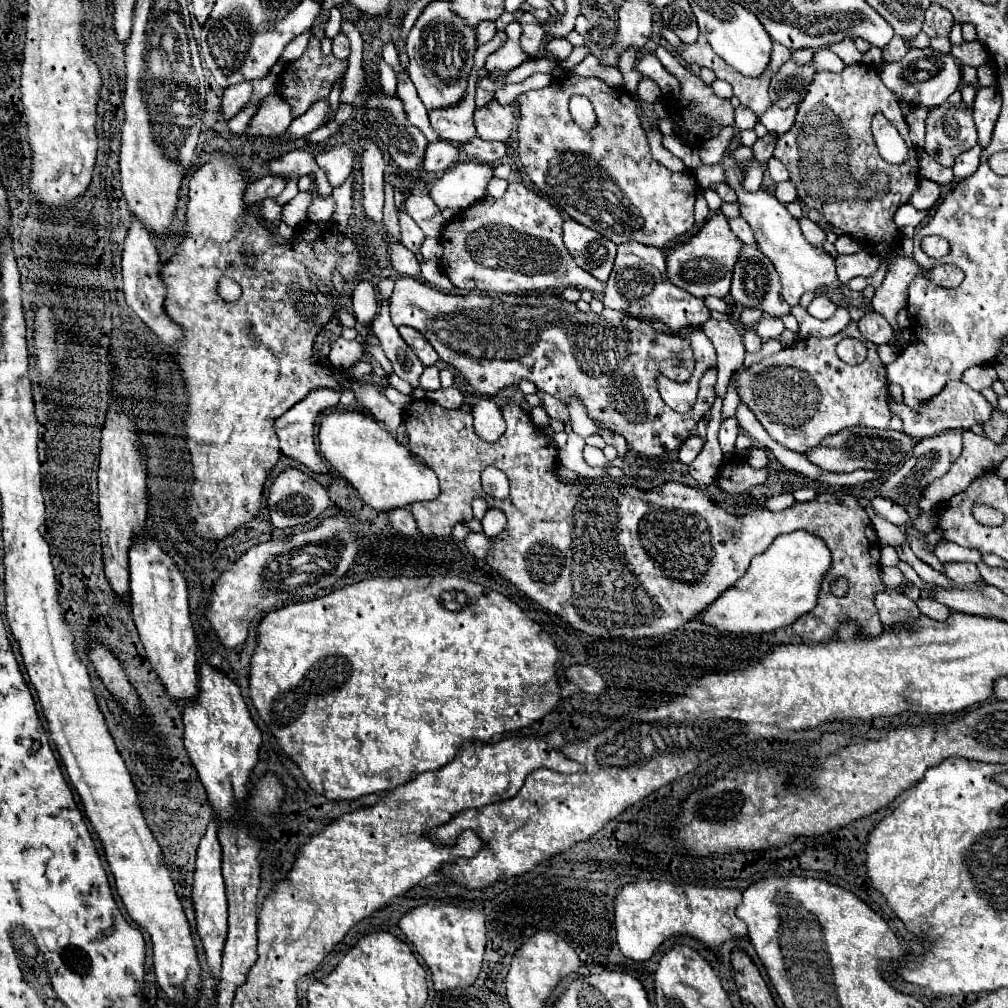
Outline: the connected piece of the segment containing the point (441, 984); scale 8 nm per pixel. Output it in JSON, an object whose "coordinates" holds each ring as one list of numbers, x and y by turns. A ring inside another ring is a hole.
{"coordinates":[[427,903,407,911,399,919,399,927,413,943,415,951,423,957,437,991,467,987,475,983,487,941,485,915,481,911,447,903]]}

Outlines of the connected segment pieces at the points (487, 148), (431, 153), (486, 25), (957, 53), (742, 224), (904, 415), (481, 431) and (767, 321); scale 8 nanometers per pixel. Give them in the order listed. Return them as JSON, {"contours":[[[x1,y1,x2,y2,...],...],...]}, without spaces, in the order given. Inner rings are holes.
{"contours":[[[481,137,469,139,465,143,461,143,461,149,475,161,479,163,487,163,493,165,497,161,501,161,507,153,507,145,505,143,493,143,493,141,483,141]],[[449,141,429,143,427,151,425,151,423,169,431,171,431,173,443,173,457,163,457,157,459,157,459,149,453,143,449,143]],[[481,21,481,23,477,25,477,45,483,45,483,43,491,41,495,33,497,33,495,21]],[[979,41,973,43,961,43,961,45,953,45,951,47,951,55,959,59,959,63,969,65,969,67,981,67,987,63,989,53,983,49,983,45]],[[743,217,737,219,729,219,731,231,745,243,745,245,755,245,755,235,751,233,751,225,747,225,747,221,743,221]],[[949,381,941,389,941,393,931,397,931,401,923,401,919,409,909,409,907,405,895,407,895,413,903,419,903,431,911,435,915,441,921,441,931,435,939,435,943,431,965,431,977,423,983,425,991,421,991,411,993,411,991,403,987,403,981,393,973,391,963,381]],[[481,399,473,407,475,431,485,441,497,441,505,433,505,421,501,407,493,399]],[[765,317,765,319,761,319,761,321,757,323,757,327,755,327,757,335,759,335,763,341,779,337,779,335,783,333,783,329,785,329,785,327,783,327,783,321,781,321,781,319,775,319,775,317]]]}

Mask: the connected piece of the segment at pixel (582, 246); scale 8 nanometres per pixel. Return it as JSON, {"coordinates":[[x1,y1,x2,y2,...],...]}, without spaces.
{"coordinates":[[567,219,563,223,563,241,579,267,589,271,599,281,607,281,615,261,615,243,601,233]]}

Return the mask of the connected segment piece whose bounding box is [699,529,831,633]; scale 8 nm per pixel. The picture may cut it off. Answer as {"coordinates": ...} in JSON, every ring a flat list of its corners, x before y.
{"coordinates":[[803,529,779,535,765,553,753,557,747,573,705,609,699,619,725,633,767,633,787,627,817,605,827,569,831,569,831,551,821,537]]}

